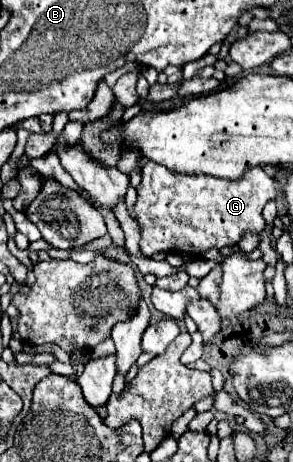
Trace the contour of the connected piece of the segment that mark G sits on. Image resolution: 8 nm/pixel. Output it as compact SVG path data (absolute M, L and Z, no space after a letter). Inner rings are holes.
M143 161L141 177L143 179L137 189L137 201L135 201L133 209L135 209L135 221L141 229L139 251L143 257L151 257L157 251L201 257L203 251L207 251L211 247L221 249L225 245L235 245L235 243L239 243L239 239L245 231L259 233L265 229L265 219L261 215L263 205L271 199L277 199L275 181L261 167L251 167L249 171L245 171L245 175L241 179L229 181L229 179L217 179L211 175L173 173L155 161Z

